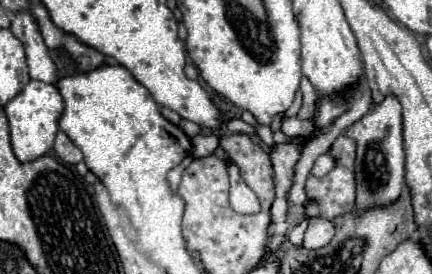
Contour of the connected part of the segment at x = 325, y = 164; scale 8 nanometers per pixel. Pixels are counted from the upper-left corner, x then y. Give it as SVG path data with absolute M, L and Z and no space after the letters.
M324 153L324 155L320 155L320 157L316 159L316 163L314 163L314 167L312 167L312 175L314 175L314 177L324 177L326 173L330 173L330 171L334 169L334 165L336 165L334 157L332 157L330 153Z

